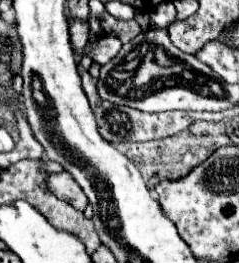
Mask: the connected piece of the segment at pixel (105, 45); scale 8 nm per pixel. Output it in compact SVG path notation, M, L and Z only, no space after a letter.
M103 35L101 41L91 49L91 55L93 55L95 63L105 65L107 61L111 61L119 53L119 49L121 49L121 41L117 41L111 35Z

